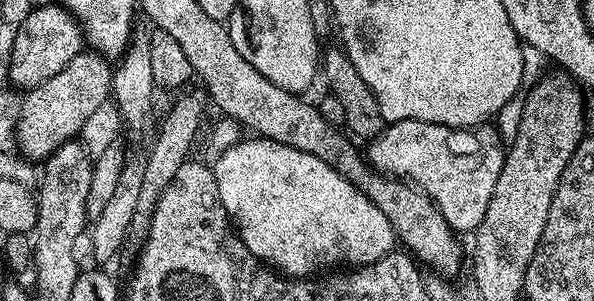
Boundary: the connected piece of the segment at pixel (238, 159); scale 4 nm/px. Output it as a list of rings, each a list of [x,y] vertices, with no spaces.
[[[257,135],[251,138],[250,142],[247,140],[217,154],[218,162],[213,162],[212,168],[218,201],[224,207],[234,232],[257,261],[287,278],[306,279],[317,269],[371,265],[392,252],[396,238],[390,220],[344,174],[327,161],[296,147]]]

